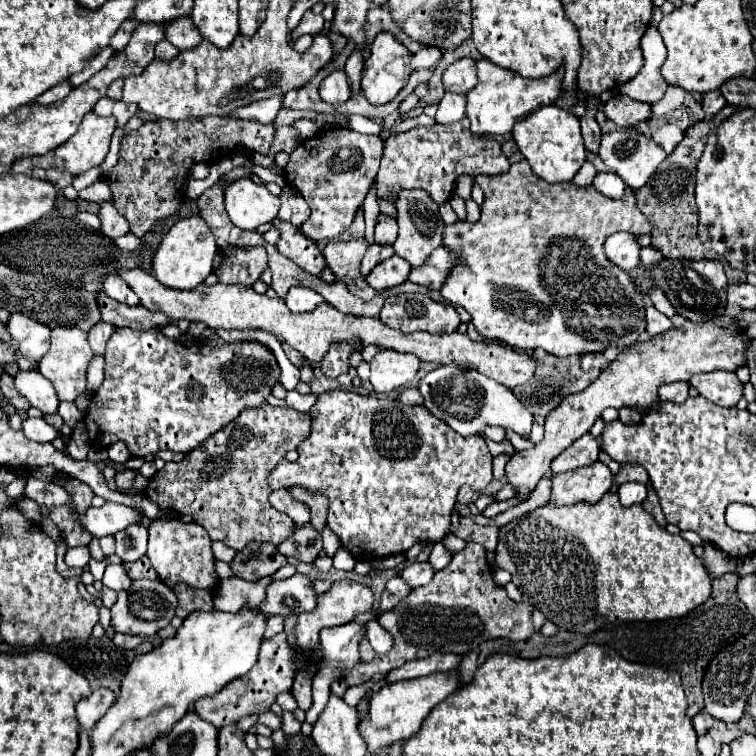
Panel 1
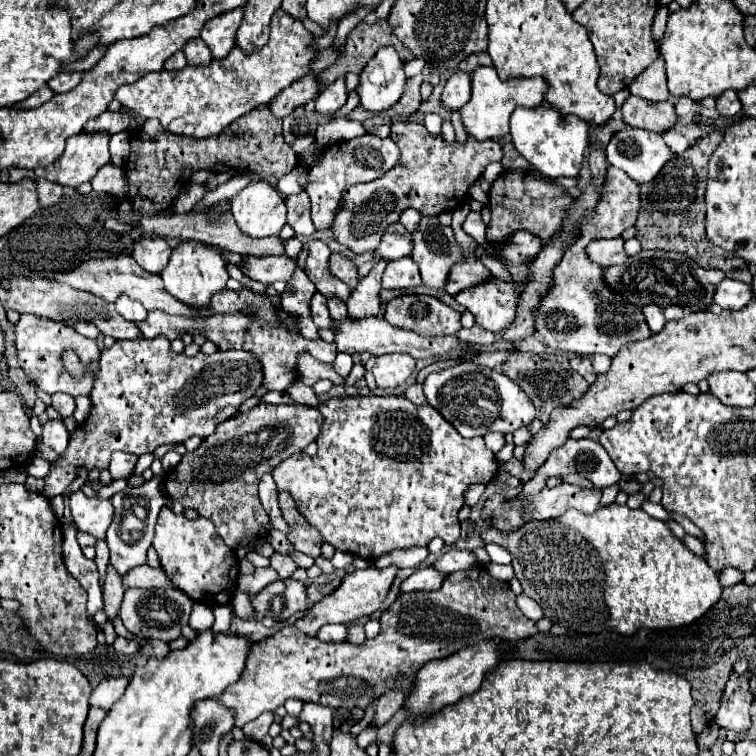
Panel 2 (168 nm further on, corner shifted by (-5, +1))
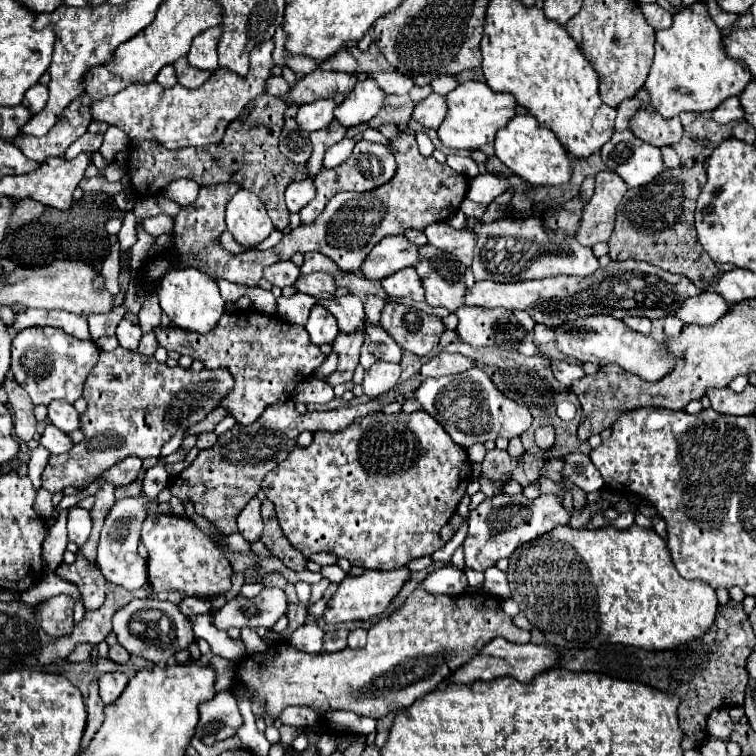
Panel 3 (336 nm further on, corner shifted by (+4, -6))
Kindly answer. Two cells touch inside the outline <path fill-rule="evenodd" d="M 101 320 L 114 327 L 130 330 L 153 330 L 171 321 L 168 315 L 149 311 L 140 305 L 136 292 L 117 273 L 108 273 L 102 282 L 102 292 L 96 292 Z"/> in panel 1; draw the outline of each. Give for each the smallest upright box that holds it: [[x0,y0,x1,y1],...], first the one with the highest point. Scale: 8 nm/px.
[[102,273,140,306],[96,292,171,330]]

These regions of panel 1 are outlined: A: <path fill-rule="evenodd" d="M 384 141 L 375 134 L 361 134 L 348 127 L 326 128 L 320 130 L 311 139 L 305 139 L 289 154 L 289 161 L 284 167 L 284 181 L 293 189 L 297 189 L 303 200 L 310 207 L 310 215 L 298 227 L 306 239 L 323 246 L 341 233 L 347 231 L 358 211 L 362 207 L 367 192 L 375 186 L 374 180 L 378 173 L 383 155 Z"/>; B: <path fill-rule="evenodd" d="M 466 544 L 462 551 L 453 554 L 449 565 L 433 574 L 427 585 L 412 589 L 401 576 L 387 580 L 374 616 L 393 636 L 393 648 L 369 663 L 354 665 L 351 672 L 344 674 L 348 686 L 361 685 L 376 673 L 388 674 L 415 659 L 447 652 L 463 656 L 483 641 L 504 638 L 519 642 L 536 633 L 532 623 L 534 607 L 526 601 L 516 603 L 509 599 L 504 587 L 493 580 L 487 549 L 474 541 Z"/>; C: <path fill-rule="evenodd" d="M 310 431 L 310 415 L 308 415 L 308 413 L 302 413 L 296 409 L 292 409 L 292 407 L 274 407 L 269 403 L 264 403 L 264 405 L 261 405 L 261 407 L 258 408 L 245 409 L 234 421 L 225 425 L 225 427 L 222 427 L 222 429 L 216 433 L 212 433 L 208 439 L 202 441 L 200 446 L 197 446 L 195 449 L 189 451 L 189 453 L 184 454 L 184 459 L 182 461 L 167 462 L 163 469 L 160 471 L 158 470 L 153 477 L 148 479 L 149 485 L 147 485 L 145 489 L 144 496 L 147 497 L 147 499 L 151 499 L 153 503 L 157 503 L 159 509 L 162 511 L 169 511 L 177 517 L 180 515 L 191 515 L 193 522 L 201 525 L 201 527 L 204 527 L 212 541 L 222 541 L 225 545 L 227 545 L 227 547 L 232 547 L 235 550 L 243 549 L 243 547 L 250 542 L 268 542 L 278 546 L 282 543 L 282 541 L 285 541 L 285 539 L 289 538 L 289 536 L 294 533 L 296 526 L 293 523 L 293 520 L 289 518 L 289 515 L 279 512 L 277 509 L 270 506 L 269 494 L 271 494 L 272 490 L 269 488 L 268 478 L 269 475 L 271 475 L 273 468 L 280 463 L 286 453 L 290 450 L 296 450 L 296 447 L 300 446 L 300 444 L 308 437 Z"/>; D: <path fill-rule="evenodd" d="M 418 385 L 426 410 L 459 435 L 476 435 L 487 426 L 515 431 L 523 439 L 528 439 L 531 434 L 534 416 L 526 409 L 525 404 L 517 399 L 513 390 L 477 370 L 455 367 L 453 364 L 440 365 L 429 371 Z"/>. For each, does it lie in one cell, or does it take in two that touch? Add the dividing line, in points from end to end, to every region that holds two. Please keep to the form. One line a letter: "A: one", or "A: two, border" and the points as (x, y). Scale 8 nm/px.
A: one
B: two, border (412, 589), (397, 605), (375, 618)
C: one
D: one

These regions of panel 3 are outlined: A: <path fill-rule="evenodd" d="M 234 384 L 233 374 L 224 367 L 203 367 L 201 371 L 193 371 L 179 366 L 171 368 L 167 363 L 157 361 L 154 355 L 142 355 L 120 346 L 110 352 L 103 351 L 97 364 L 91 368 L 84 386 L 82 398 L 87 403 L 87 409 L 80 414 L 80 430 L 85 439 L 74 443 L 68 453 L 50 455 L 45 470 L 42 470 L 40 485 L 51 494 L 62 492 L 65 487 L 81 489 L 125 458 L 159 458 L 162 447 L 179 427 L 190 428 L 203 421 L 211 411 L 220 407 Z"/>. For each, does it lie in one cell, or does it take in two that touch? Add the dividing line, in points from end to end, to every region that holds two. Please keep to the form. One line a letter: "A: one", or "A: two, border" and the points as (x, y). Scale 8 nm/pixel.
A: one

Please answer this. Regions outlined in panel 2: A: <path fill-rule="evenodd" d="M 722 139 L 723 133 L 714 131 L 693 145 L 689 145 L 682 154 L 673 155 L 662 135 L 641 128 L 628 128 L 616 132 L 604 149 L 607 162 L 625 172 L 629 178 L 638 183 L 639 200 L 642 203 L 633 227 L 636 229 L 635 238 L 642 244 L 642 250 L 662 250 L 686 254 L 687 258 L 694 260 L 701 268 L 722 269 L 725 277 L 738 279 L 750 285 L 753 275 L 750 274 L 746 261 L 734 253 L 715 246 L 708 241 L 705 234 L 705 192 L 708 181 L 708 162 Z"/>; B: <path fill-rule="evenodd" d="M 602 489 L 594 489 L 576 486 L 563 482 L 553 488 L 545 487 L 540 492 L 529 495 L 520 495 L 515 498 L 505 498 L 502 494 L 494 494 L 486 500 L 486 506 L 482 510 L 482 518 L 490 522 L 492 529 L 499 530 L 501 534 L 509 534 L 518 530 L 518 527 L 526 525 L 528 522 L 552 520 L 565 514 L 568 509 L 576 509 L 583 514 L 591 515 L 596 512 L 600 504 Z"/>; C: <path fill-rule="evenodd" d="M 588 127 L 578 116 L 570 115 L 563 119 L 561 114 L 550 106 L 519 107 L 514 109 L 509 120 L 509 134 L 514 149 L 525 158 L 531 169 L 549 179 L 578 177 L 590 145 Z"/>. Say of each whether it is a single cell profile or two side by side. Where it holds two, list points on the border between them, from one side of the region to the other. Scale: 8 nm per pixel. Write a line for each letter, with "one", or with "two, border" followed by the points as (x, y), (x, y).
A: two, border (673, 155), (654, 177), (638, 185)
B: one
C: one

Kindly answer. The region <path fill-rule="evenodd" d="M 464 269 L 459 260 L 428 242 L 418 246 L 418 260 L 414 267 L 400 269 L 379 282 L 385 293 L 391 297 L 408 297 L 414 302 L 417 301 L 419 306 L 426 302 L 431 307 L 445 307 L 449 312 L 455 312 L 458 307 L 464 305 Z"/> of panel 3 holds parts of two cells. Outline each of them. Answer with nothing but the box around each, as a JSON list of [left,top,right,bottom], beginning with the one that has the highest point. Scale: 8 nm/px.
[[414,242,465,312],[379,267,424,306]]

